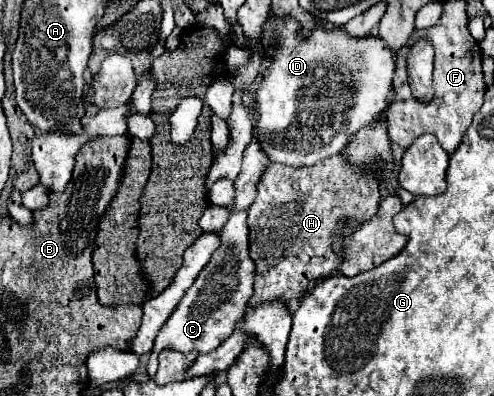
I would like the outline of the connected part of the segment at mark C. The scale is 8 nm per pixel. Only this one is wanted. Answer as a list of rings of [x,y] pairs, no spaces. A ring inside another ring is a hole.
[[[247,211],[232,213],[219,235],[221,247],[213,253],[211,261],[197,275],[195,283],[185,291],[183,299],[155,337],[147,365],[147,373],[151,379],[158,370],[157,359],[163,349],[173,349],[181,353],[211,353],[235,331],[237,323],[245,315],[247,299],[253,295],[253,261],[247,253]]]

